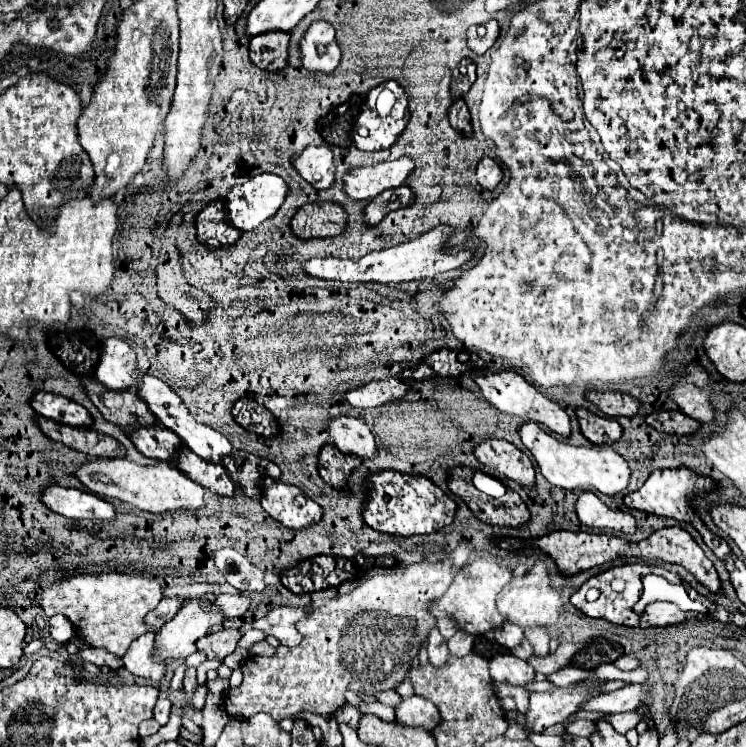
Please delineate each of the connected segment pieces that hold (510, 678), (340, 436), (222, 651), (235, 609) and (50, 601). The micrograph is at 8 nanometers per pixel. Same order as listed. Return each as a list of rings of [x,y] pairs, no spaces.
[[[497,654],[489,660],[489,674],[495,682],[507,682],[513,686],[525,686],[533,682],[535,670],[521,658],[513,654]]]
[[[345,414],[335,416],[329,422],[329,436],[333,438],[333,444],[345,454],[353,452],[355,456],[365,460],[371,460],[377,454],[375,438],[361,418]]]
[[[219,630],[197,640],[197,648],[207,654],[207,658],[225,658],[229,656],[241,638],[239,630]]]
[[[221,594],[217,596],[217,606],[225,612],[227,618],[235,618],[235,616],[243,616],[249,610],[249,598],[245,596],[229,596],[229,594]]]
[[[121,572],[77,574],[57,580],[41,592],[41,608],[47,618],[63,614],[77,630],[77,636],[93,648],[105,648],[109,654],[123,658],[131,642],[147,632],[157,632],[145,624],[145,614],[161,600],[161,586],[153,578],[131,576]]]

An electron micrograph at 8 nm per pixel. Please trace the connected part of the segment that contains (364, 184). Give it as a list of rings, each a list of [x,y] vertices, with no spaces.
[[[407,158],[381,162],[375,166],[358,167],[344,176],[343,188],[351,200],[369,200],[381,194],[383,190],[399,188],[401,184],[405,184],[411,170],[413,162]]]

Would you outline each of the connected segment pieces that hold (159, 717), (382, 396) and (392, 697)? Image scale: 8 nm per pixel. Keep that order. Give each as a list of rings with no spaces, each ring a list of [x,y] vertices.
[[[159,698],[157,704],[155,704],[155,710],[153,710],[153,718],[165,726],[167,720],[169,720],[169,712],[171,712],[171,702],[167,698]]]
[[[381,378],[365,386],[357,386],[345,392],[345,400],[355,408],[375,408],[389,400],[403,398],[409,386],[401,378]]]
[[[383,690],[383,692],[377,692],[375,694],[375,698],[379,700],[379,702],[383,702],[383,704],[387,704],[387,706],[397,706],[397,704],[401,704],[401,696],[395,692],[395,690]]]

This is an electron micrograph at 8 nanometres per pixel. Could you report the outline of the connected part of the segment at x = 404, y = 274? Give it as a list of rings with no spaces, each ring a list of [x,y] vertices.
[[[437,226],[435,230],[429,230],[421,238],[413,242],[405,242],[393,248],[385,248],[379,252],[369,252],[361,260],[339,260],[339,258],[309,258],[305,264],[301,264],[301,270],[307,276],[319,278],[319,280],[337,280],[337,282],[357,282],[357,284],[367,284],[367,282],[377,282],[377,284],[399,284],[399,282],[409,282],[409,280],[419,280],[419,278],[433,278],[437,274],[449,272],[465,264],[473,254],[471,250],[461,250],[455,248],[453,252],[445,254],[443,242],[446,242],[453,230],[449,226]]]

